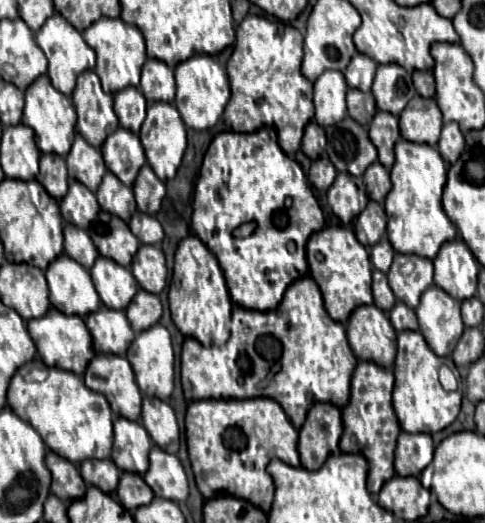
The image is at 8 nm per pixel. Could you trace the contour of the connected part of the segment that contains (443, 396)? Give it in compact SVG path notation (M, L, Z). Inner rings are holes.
M401 331L397 337L397 359L395 359L395 389L393 409L399 425L409 433L435 433L455 421L461 409L461 393L449 393L441 387L437 373L441 359L429 349L421 331Z

